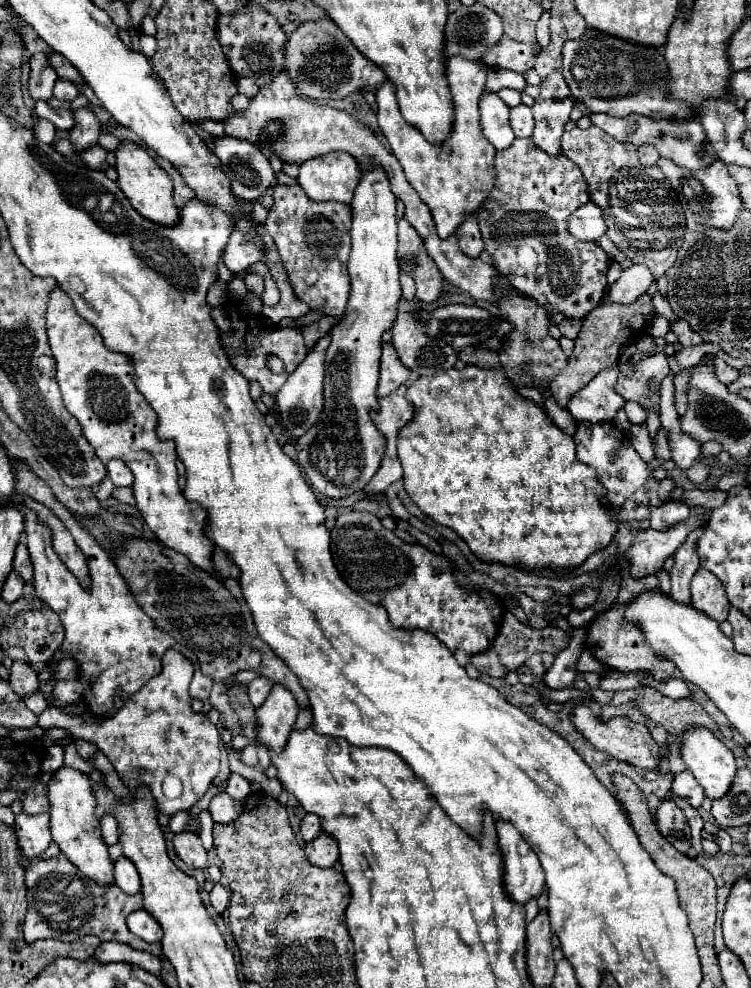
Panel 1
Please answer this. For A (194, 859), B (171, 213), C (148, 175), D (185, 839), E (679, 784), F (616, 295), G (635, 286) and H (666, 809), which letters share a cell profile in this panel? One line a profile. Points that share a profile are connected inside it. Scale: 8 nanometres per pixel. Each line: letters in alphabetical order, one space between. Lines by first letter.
A D
B C
E
F G
H

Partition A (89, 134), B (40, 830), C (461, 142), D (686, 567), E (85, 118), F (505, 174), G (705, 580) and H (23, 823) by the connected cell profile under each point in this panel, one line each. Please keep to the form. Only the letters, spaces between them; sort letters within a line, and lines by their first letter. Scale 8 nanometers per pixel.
A E
B H
C
D
F
G

